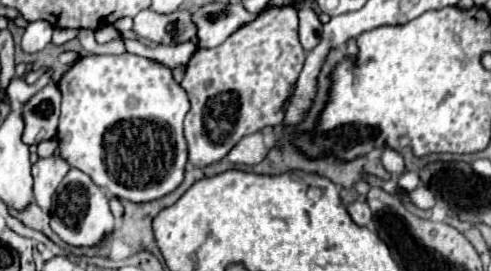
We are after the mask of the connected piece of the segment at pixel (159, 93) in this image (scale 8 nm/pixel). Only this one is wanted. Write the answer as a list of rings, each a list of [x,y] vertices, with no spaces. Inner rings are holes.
[[[132,53],[86,55],[64,73],[58,87],[62,91],[58,147],[60,157],[72,167],[90,175],[106,193],[132,203],[150,203],[172,193],[182,183],[184,165],[188,161],[182,123],[190,103],[186,91],[172,79],[168,67]]]

